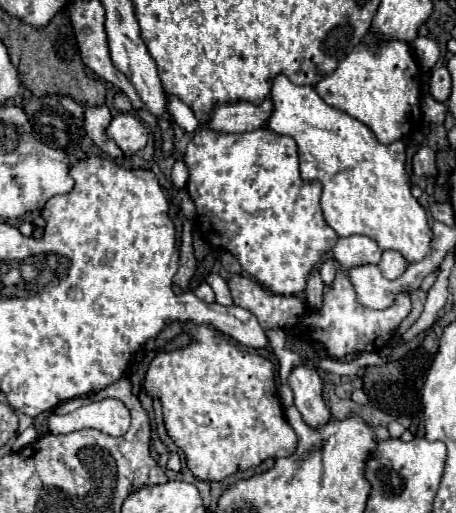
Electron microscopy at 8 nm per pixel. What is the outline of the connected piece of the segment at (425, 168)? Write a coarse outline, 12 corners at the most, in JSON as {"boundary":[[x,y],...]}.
{"boundary":[[422,148],[412,158],[414,174],[436,174],[436,154]]}

